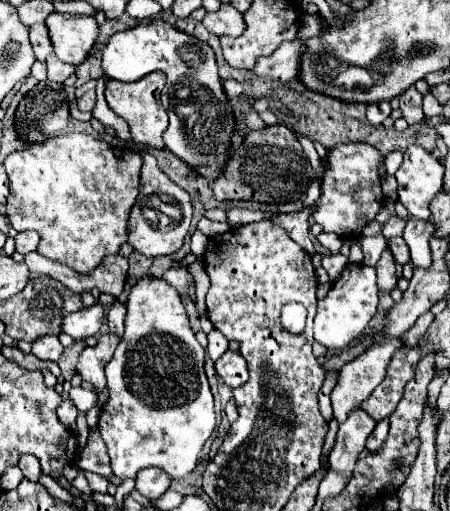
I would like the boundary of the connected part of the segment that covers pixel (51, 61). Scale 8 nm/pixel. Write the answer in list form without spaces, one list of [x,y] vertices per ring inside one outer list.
[[[51,53],[45,59],[45,65],[47,65],[47,77],[49,77],[49,81],[55,81],[55,83],[63,83],[75,71],[73,65],[67,65],[67,63],[59,61],[55,53]]]

